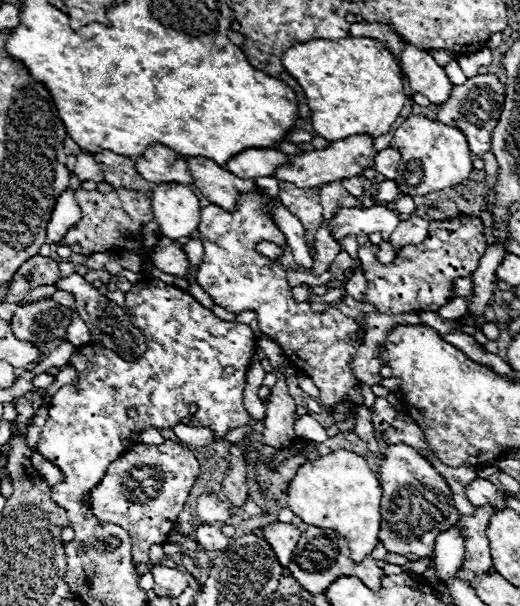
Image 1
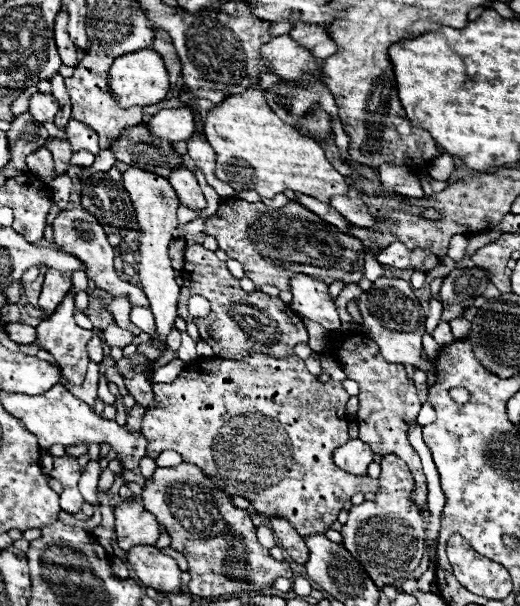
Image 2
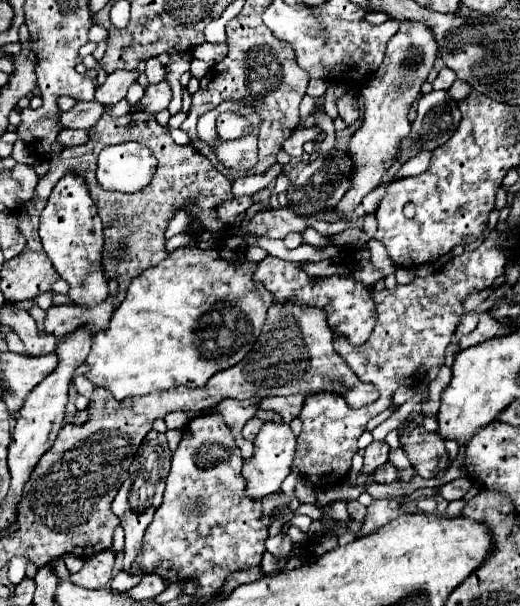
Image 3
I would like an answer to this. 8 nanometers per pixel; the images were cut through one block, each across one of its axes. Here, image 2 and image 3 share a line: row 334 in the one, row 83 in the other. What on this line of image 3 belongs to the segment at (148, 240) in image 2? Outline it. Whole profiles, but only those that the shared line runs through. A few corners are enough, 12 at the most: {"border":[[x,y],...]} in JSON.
{"border":[[168,82],[146,88],[140,106],[150,114],[166,110],[172,98]]}

